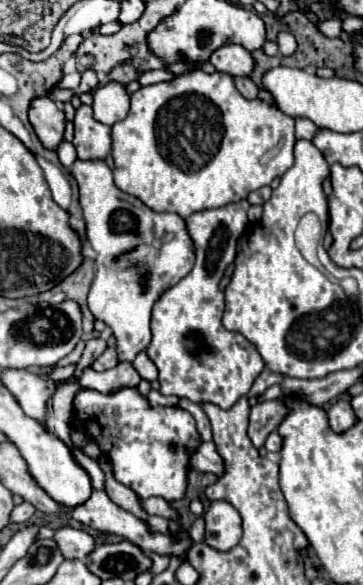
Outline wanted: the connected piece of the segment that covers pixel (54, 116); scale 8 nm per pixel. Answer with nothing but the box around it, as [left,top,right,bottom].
[30,98,66,150]

